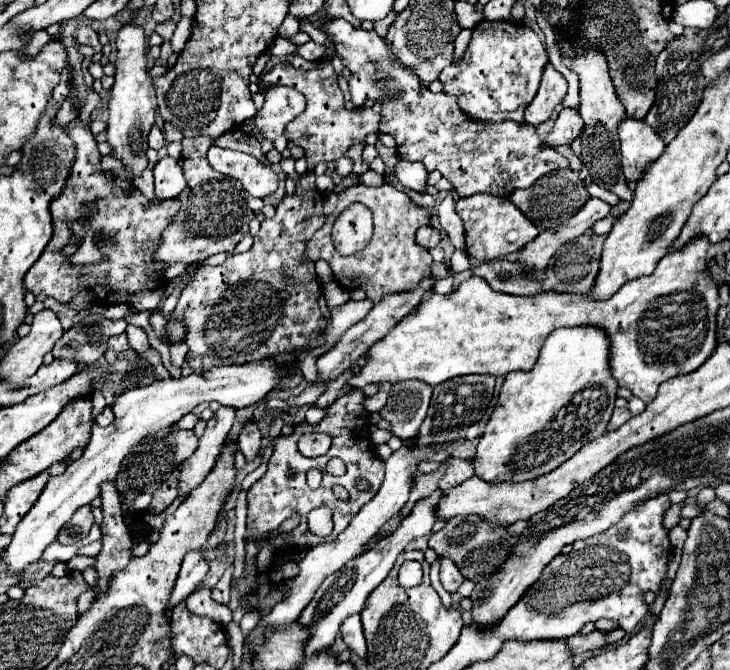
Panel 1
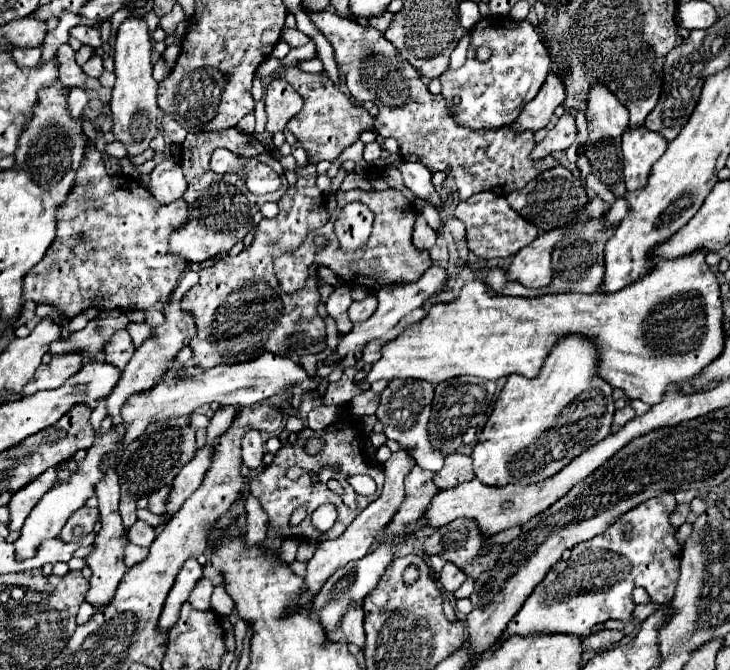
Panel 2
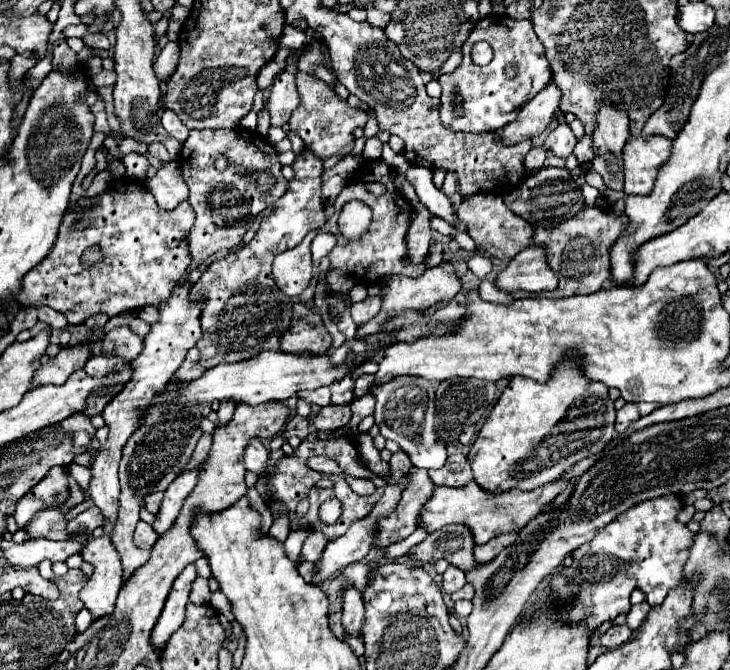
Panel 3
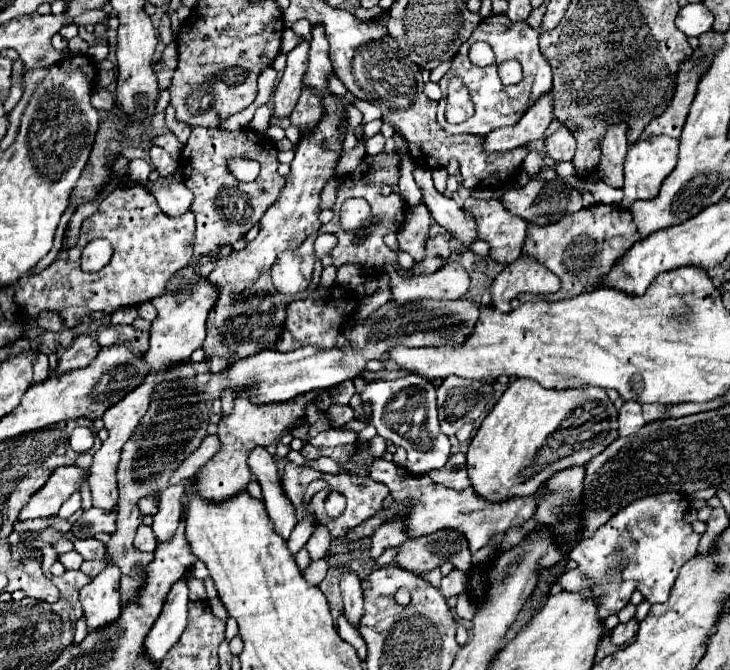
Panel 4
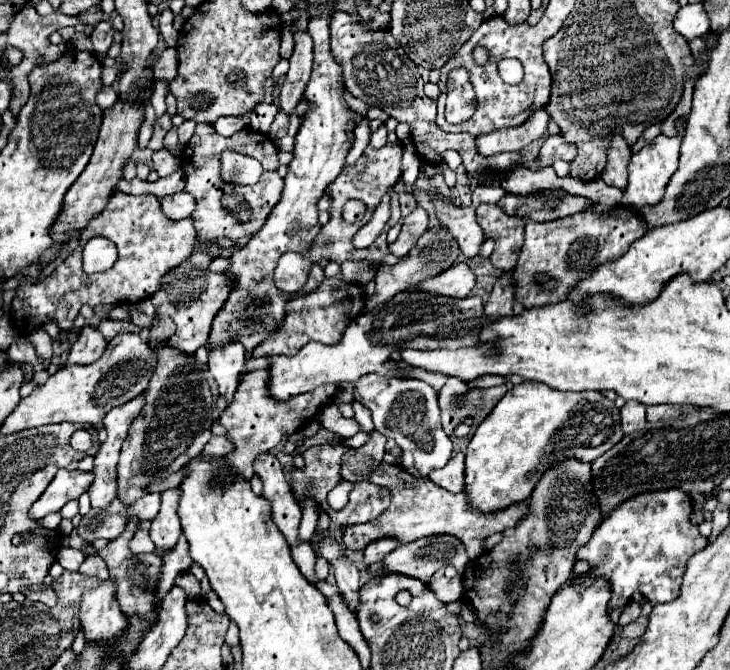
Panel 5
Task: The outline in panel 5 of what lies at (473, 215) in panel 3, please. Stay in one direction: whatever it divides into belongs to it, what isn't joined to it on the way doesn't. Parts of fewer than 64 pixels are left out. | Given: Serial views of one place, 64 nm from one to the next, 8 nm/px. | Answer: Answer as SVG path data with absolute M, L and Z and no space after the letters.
M480 204L476 208L476 220L486 236L494 238L492 265L504 272L514 270L524 244L524 220L504 214L498 204Z

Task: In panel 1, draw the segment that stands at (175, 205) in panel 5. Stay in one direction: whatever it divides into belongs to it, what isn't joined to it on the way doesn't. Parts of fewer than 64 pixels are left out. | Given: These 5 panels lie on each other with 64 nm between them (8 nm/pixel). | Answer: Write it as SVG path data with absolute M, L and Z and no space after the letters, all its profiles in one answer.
M166 156L158 160L154 166L154 192L158 200L172 200L178 198L180 192L186 188L186 180L180 168L180 162Z

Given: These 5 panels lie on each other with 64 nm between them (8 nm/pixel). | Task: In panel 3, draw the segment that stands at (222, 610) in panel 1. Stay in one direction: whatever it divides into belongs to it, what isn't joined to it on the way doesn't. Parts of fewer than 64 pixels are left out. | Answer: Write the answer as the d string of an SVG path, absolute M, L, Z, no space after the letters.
M196 578L194 584L192 584L192 592L190 592L190 602L192 604L198 604L198 606L204 606L210 602L210 588L208 588L208 580L206 578Z

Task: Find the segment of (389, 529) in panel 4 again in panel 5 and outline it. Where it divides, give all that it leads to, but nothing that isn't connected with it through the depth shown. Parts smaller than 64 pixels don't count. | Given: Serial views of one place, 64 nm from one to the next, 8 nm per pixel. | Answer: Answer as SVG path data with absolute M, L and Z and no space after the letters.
M382 538L378 542L372 542L370 546L366 546L364 550L364 564L370 566L374 562L380 562L388 552L392 552L400 542L392 540L392 538Z

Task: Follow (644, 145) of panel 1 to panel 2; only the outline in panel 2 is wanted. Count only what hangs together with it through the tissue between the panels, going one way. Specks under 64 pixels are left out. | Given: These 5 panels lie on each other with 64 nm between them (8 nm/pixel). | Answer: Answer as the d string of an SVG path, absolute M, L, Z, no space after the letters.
M644 126L638 130L628 130L626 136L622 136L626 190L640 190L646 186L652 164L666 152L666 148L666 138L646 130Z

